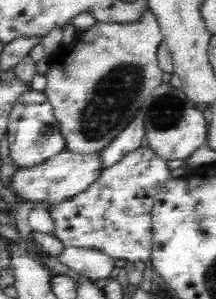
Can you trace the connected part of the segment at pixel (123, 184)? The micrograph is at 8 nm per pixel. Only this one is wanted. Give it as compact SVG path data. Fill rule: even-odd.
M143 144L140 148L130 152L126 156L123 156L116 164L113 164L110 168L105 168L98 177L98 180L95 180L84 192L81 192L79 195L74 196L74 198L65 200L60 204L54 205L51 208L51 217L53 218L55 224L55 231L53 236L58 238L65 247L76 246L77 248L90 248L93 250L104 251L108 256L112 256L115 259L127 260L128 265L135 263L140 260L140 262L148 262L151 260L151 249L153 246L152 238L152 219L151 212L154 204L155 196L162 190L164 183L170 179L171 170L168 169L168 161L166 159L160 158L150 147Z

